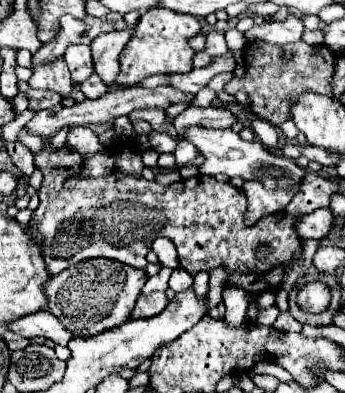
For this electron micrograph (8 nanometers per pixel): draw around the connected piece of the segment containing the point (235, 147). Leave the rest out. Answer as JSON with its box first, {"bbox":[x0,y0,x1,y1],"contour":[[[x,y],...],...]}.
{"bbox":[184,126,304,188],"contour":[[[190,126],[184,136],[184,140],[192,142],[204,156],[204,164],[200,166],[200,174],[216,176],[226,174],[230,178],[240,176],[242,180],[258,180],[268,188],[290,188],[294,184],[300,184],[304,180],[304,170],[294,164],[290,158],[278,158],[272,156],[260,142],[244,142],[234,130],[208,130],[200,126]]]}

